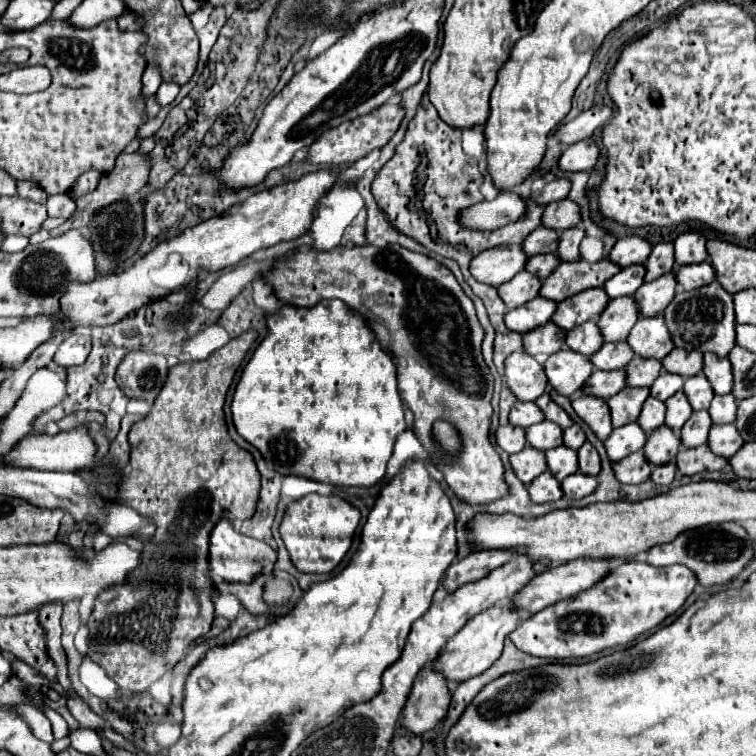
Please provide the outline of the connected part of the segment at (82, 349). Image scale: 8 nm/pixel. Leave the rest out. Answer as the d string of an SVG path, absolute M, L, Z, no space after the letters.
M70 334L58 346L58 350L54 354L54 362L58 366L70 368L70 366L76 366L76 364L84 364L84 360L88 358L88 354L90 354L90 338L88 336Z

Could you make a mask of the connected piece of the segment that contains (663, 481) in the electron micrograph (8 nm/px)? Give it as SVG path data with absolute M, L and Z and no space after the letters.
M672 462L672 464L666 464L666 466L658 466L654 472L652 472L652 480L656 482L656 484L660 484L660 486L666 486L666 484L670 484L672 480L674 480L674 476L676 476L676 464Z

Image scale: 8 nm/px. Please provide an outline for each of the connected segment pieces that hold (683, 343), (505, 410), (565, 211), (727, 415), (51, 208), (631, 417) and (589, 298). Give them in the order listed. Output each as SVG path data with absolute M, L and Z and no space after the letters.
M716 282L698 290L688 290L688 292L680 290L664 310L664 318L674 344L680 348L714 352L724 358L736 344L736 320L734 320L732 294L724 292L724 288L720 288L720 284Z
M502 384L502 394L500 394L500 424L508 424L508 414L512 404L516 404L516 396L512 396L512 392L508 392L508 386Z
M564 198L560 202L552 202L546 206L546 212L542 216L542 224L548 228L556 228L558 232L574 228L580 224L580 206L572 202L570 198Z
M724 394L724 396L714 396L712 404L710 404L710 416L714 424L732 424L736 422L736 398L732 394Z
M56 194L56 196L48 196L46 208L48 208L48 216L70 218L70 214L76 208L76 204L74 204L74 200L68 194Z
M622 388L616 396L608 400L610 412L612 412L612 426L624 426L630 422L636 422L642 410L644 400L650 398L650 388Z
M588 288L580 292L580 296L570 296L568 300L562 300L556 314L552 316L552 322L568 332L570 328L584 324L586 320L598 320L608 302L610 298L608 294L604 294L604 288Z

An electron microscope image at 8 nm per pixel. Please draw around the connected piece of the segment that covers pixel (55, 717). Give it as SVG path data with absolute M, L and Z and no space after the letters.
M46 706L46 712L44 712L44 714L46 714L48 720L52 722L52 730L54 730L54 736L56 736L56 738L68 736L68 724L66 724L66 720L64 720L56 710L52 710L52 708Z

